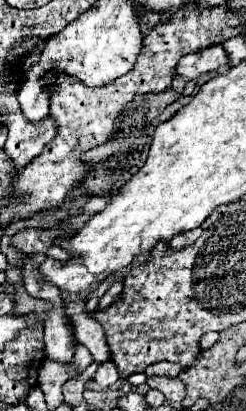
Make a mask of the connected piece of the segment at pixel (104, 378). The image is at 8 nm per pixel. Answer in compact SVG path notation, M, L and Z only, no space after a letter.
M112 361L100 364L93 380L104 386L114 384L120 378L117 367Z

